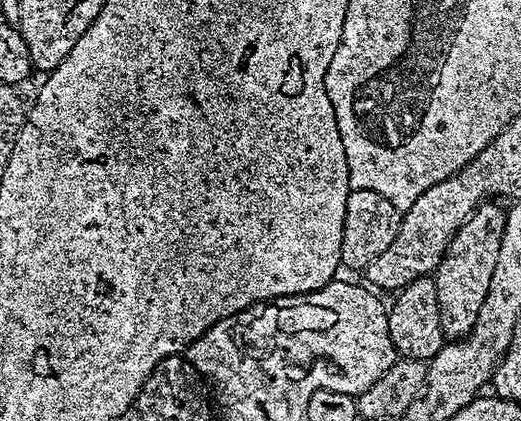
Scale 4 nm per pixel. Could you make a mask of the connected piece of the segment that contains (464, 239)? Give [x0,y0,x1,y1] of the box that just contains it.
[433,204,503,320]

